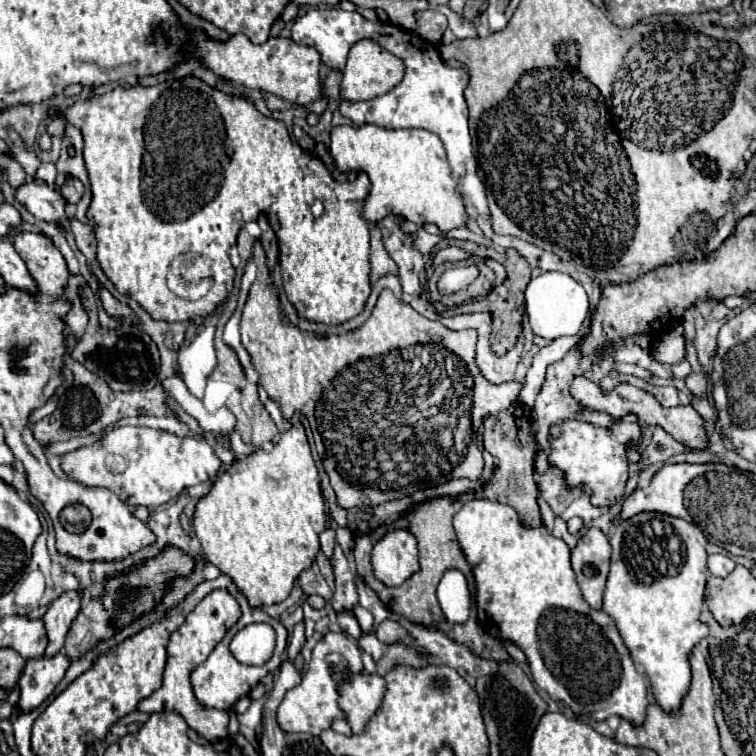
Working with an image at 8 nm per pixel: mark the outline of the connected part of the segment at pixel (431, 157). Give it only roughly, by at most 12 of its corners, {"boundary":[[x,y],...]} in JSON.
{"boundary":[[376,124],[332,128],[338,170],[394,212],[442,234],[468,214],[440,138]]}

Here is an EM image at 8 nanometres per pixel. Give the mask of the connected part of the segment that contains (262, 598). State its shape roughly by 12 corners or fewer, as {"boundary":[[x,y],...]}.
{"boundary":[[302,424],[236,460],[194,512],[248,598],[288,598],[326,504]]}

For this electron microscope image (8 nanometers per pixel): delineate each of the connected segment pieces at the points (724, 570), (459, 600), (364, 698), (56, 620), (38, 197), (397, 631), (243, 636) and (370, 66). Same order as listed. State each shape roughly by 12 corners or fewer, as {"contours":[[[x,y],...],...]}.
{"contours":[[[710,554],[708,568],[712,576],[726,578],[734,570],[728,554]],[[448,570],[436,590],[448,622],[462,624],[470,592],[460,570]],[[368,672],[342,686],[354,734],[378,712],[386,682]],[[66,592],[42,618],[48,632],[46,658],[64,646],[80,610],[80,592]],[[26,182],[16,198],[38,220],[62,224],[66,200],[40,182]],[[390,618],[376,628],[382,644],[402,642],[406,628]],[[248,624],[230,642],[242,664],[270,660],[276,634],[270,624]],[[350,48],[340,100],[372,100],[402,80],[400,58]]]}

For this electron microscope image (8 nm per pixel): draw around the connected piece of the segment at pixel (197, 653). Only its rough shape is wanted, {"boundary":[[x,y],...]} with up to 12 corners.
{"boundary":[[210,592],[172,634],[164,684],[136,710],[178,712],[208,742],[228,736],[228,712],[190,686],[240,618],[236,598]]}

